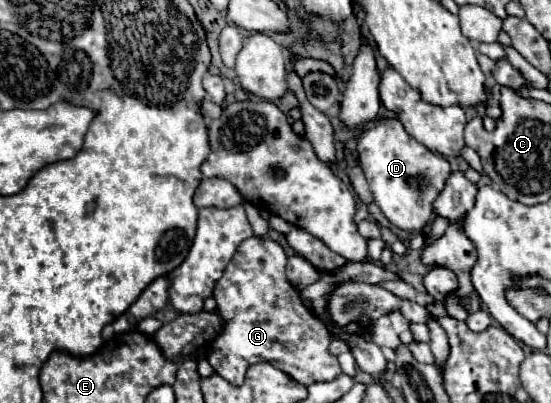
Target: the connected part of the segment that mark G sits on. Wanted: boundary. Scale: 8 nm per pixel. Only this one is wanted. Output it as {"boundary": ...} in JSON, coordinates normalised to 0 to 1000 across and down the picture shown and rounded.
{"boundary":[[[459,583],[430,613],[405,687],[390,707],[408,816],[379,856],[376,896],[419,955],[441,955],[448,911],[470,896],[506,901],[506,916],[546,955],[601,945],[619,926],[612,886],[597,876],[601,826],[593,806],[554,767],[539,717],[517,687],[517,653],[521,633],[506,603]]]}

